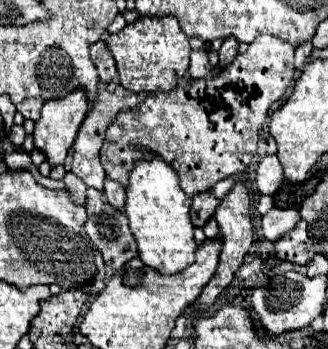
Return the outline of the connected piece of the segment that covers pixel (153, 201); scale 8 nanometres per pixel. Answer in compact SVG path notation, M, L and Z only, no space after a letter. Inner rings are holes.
M157 159L139 161L129 177L125 215L129 217L129 227L137 241L137 257L151 269L159 273L175 273L191 263L195 263L197 243L193 241L193 225L189 219L191 201L179 189L179 177L175 171Z

